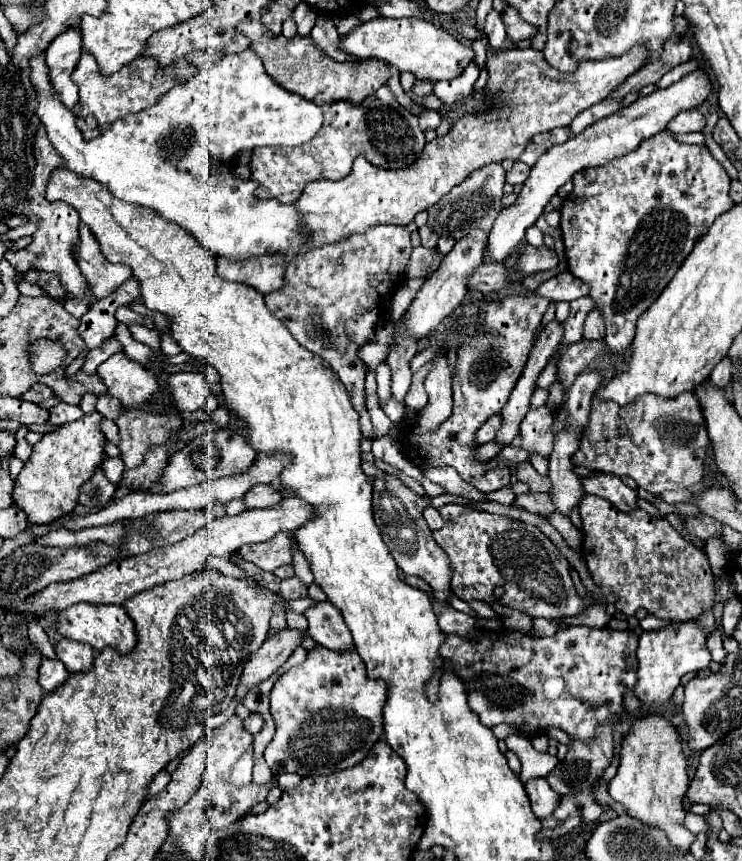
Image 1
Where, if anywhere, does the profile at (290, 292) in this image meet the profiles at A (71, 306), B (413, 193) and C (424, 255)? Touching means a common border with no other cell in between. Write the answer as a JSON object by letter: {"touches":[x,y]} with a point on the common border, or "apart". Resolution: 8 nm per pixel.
{"A":"apart","B":{"touches":[350,236]},"C":{"touches":[408,262]}}

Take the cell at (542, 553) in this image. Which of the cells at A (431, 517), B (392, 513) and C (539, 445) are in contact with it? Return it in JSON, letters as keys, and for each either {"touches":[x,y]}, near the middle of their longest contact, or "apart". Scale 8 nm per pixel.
{"A":{"touches":[441,518]},"B":{"touches":[447,556]},"C":"apart"}

